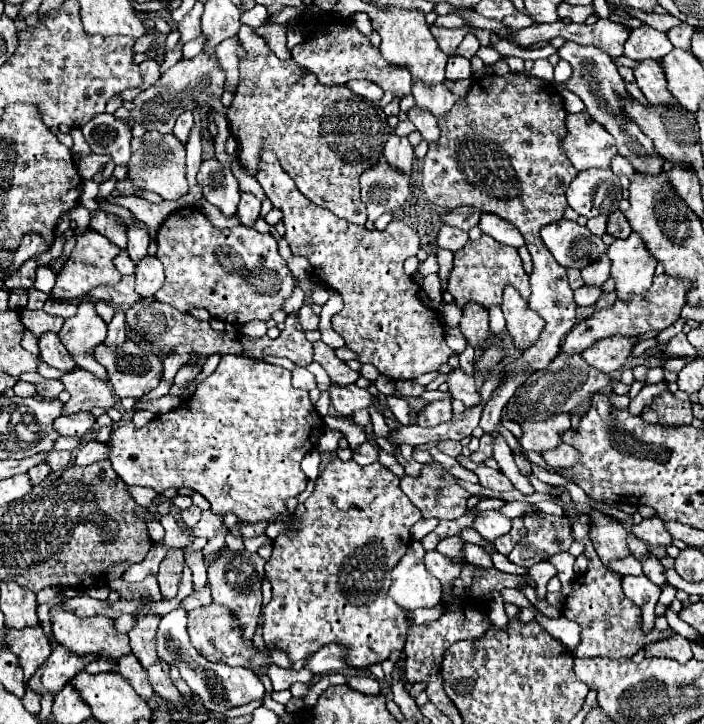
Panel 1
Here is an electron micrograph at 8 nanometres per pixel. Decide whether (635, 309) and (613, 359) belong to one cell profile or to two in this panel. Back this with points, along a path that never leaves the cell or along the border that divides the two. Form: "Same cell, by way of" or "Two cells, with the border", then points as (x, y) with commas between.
Two cells, with the border (581, 354), (589, 347), (592, 347), (597, 341), (607, 337), (622, 335), (635, 336), (637, 338)

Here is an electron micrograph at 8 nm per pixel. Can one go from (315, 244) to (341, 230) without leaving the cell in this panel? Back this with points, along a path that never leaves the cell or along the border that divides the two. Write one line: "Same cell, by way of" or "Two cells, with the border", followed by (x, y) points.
Same cell, by way of (323, 223)

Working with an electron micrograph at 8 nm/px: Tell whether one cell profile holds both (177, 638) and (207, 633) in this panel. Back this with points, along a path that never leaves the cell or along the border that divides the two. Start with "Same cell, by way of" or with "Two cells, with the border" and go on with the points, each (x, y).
Two cells, with the border (188, 611), (187, 631), (192, 646), (203, 657), (206, 657), (209, 661), (221, 662), (227, 665), (251, 667), (258, 674)

